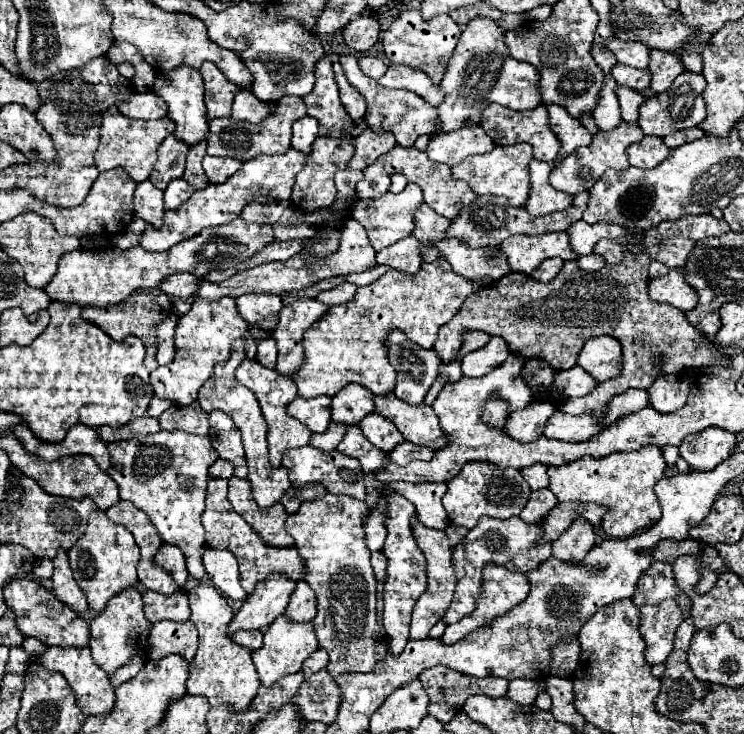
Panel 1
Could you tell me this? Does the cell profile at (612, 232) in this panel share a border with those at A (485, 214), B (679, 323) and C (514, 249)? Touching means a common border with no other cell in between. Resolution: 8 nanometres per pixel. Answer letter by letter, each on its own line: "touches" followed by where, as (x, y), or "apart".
A: touches (573, 222)
B: touches (630, 249)
C: touches (569, 244)

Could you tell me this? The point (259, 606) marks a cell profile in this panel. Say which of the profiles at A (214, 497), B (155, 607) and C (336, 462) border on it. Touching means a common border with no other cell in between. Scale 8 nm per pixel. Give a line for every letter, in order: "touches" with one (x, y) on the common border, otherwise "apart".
A: touches (270, 575)
B: apart
C: apart

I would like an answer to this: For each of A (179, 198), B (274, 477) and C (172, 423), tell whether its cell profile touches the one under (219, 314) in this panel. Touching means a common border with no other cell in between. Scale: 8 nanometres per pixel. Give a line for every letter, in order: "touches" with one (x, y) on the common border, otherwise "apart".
A: apart
B: touches (216, 364)
C: touches (187, 404)

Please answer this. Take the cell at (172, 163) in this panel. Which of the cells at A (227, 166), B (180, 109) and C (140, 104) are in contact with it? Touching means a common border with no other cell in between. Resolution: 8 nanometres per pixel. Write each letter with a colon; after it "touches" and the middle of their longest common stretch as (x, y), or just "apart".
A: apart
B: touches (180, 140)
C: apart

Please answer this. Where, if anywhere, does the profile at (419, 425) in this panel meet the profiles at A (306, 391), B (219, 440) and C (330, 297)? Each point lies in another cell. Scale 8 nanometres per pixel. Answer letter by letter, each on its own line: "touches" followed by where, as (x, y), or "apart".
A: touches (384, 393)
B: apart
C: apart

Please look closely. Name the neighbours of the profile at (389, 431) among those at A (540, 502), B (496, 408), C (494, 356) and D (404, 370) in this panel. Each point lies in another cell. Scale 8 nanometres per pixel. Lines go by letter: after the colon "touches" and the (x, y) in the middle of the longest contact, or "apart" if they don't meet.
A: apart
B: apart
C: apart
D: apart

